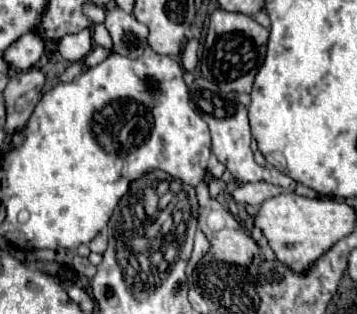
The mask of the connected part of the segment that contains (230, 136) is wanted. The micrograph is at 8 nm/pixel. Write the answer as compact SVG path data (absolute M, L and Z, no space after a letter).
M237 101L233 115L219 119L219 117L213 117L213 115L203 113L203 119L207 121L209 131L211 131L211 139L213 139L211 149L213 149L213 153L217 155L219 163L223 163L223 165L229 169L229 173L233 175L233 179L237 179L237 181L241 181L241 183L265 181L265 183L279 185L279 187L283 187L283 189L287 189L287 191L295 191L297 183L295 183L291 177L287 177L285 173L277 171L275 167L269 167L269 165L267 165L267 167L261 167L261 165L257 165L257 163L253 161L253 153L251 153L251 129L249 129L249 119L247 119L247 107L245 107L245 105L241 105L241 103Z

